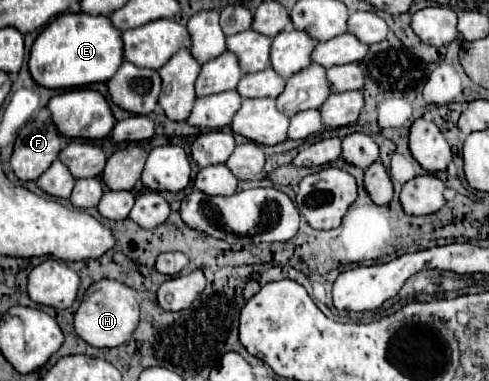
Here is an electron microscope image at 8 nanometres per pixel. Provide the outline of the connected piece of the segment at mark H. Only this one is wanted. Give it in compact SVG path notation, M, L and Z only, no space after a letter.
M98 280L88 290L74 314L76 334L96 348L112 348L124 344L138 326L138 300L136 292L116 280Z

